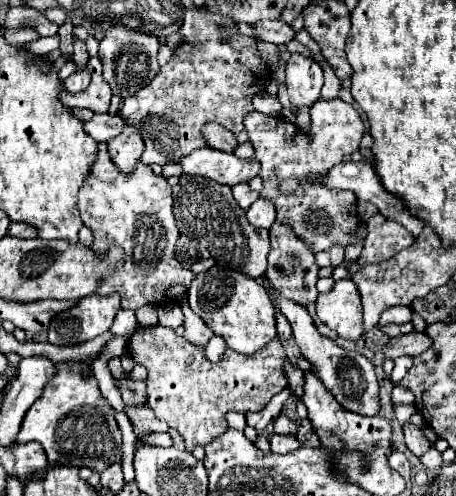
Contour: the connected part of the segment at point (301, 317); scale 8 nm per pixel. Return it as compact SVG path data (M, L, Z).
M275 295L275 305L281 309L281 313L287 317L287 321L291 323L293 329L293 337L301 349L301 355L311 363L311 373L321 379L321 383L335 395L335 399L353 413L359 415L377 415L381 411L381 403L379 403L379 383L375 377L375 369L371 365L371 361L367 357L363 357L357 351L347 351L339 345L335 345L331 339L323 337L317 327L313 325L313 319L309 317L307 309L297 305L295 301L283 299L279 295Z

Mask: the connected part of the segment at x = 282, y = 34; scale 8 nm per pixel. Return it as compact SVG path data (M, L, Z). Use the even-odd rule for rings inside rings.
M259 21L255 25L255 31L263 41L269 41L275 45L289 43L295 37L295 31L291 29L291 25L287 25L283 21Z

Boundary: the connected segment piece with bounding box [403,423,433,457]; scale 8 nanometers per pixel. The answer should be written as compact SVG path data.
M407 423L403 427L403 433L405 433L405 445L415 457L421 457L425 451L429 451L433 447L433 443L429 443L427 437L423 435L423 431L419 427L413 427L411 423Z

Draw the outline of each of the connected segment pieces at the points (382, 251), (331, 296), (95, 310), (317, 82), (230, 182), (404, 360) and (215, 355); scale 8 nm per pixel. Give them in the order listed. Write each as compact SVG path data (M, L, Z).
M377 213L367 221L367 239L363 251L349 271L359 271L367 263L387 261L401 249L409 247L411 243L413 243L411 233L407 233L399 223Z
M351 279L337 281L331 293L323 293L315 301L317 317L339 337L359 341L363 337L361 295Z
M89 295L69 311L63 311L51 321L49 343L53 345L79 345L97 335L103 335L113 325L121 309L119 295L99 297Z
M293 53L287 63L287 93L295 107L311 107L323 87L323 69L309 57Z
M211 147L195 149L191 155L179 159L183 175L207 177L215 183L233 187L237 183L249 181L259 173L259 163L237 159L233 153L215 151Z
M399 357L399 359L395 359L395 371L393 371L393 381L399 381L399 379L403 379L405 375L407 375L407 371L411 369L411 365L413 365L413 357Z
M213 335L213 339L207 343L207 359L209 361L219 361L223 351L225 351L223 339L219 339L219 335Z

